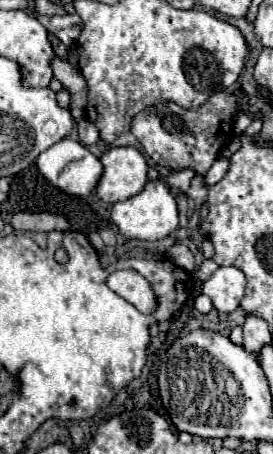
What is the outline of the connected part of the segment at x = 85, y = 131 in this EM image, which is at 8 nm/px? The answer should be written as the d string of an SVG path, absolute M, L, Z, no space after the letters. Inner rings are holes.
M80 118L78 120L78 136L80 136L80 142L84 146L90 146L90 144L98 144L100 142L98 128L90 120L86 120L86 118Z

